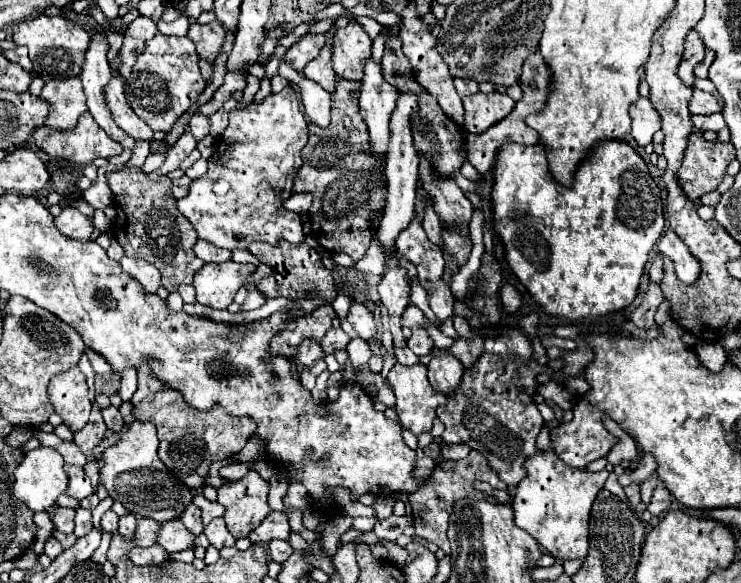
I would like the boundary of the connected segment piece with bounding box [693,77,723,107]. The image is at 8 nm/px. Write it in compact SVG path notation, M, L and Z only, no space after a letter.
M695 77L695 82L693 87L694 89L699 89L702 91L709 92L710 94L715 96L715 98L717 98L720 106L723 107L723 98L709 79L700 79Z

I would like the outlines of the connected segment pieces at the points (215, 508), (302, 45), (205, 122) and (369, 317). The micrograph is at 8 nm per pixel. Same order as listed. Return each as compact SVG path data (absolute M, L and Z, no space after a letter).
M197 494L195 500L193 500L193 504L203 510L203 516L201 516L201 518L203 518L203 524L209 524L209 520L213 520L213 518L225 514L225 506L221 506L219 502L207 500L203 494Z
M333 28L329 32L323 32L323 34L305 34L299 42L295 42L287 54L285 54L285 60L295 68L295 70L303 70L307 62L311 62L319 52L321 48L325 46L327 42L327 36L333 32Z
M193 116L191 118L191 128L189 128L195 136L195 140L203 140L209 134L209 118L201 118L201 116Z
M353 302L353 304L351 304L351 310L349 310L349 314L347 314L347 320L353 324L353 328L355 328L355 332L359 334L359 338L363 338L363 340L367 340L367 342L369 342L371 338L375 338L377 330L375 330L373 314L371 314L363 304Z

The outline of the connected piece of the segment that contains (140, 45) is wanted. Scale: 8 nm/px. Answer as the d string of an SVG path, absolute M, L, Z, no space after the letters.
M139 16L137 20L133 20L127 26L125 40L123 40L123 46L119 50L119 56L123 62L121 64L121 76L123 78L129 78L137 56L145 50L145 42L151 40L155 34L157 34L157 24L149 16Z

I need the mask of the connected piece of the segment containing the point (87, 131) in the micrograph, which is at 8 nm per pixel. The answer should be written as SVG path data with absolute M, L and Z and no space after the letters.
M89 112L81 114L73 130L53 130L39 126L33 132L35 144L49 156L71 160L75 164L87 164L95 158L109 158L123 152L123 146L115 142Z

